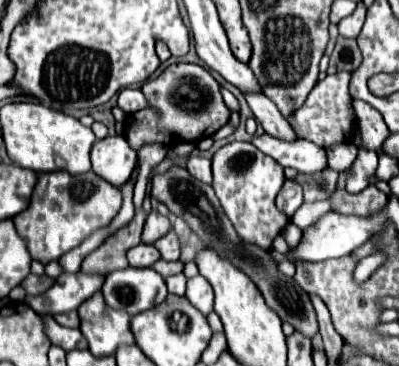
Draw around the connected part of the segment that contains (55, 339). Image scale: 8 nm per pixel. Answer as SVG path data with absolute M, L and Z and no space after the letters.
M45 316L45 328L47 328L47 336L49 336L49 340L55 344L55 346L59 346L59 348L63 348L63 350L75 350L75 348L79 348L79 350L85 350L87 348L87 340L85 340L85 336L81 334L81 330L73 330L73 328L63 328L63 326L59 326L55 320L53 320L53 316Z

